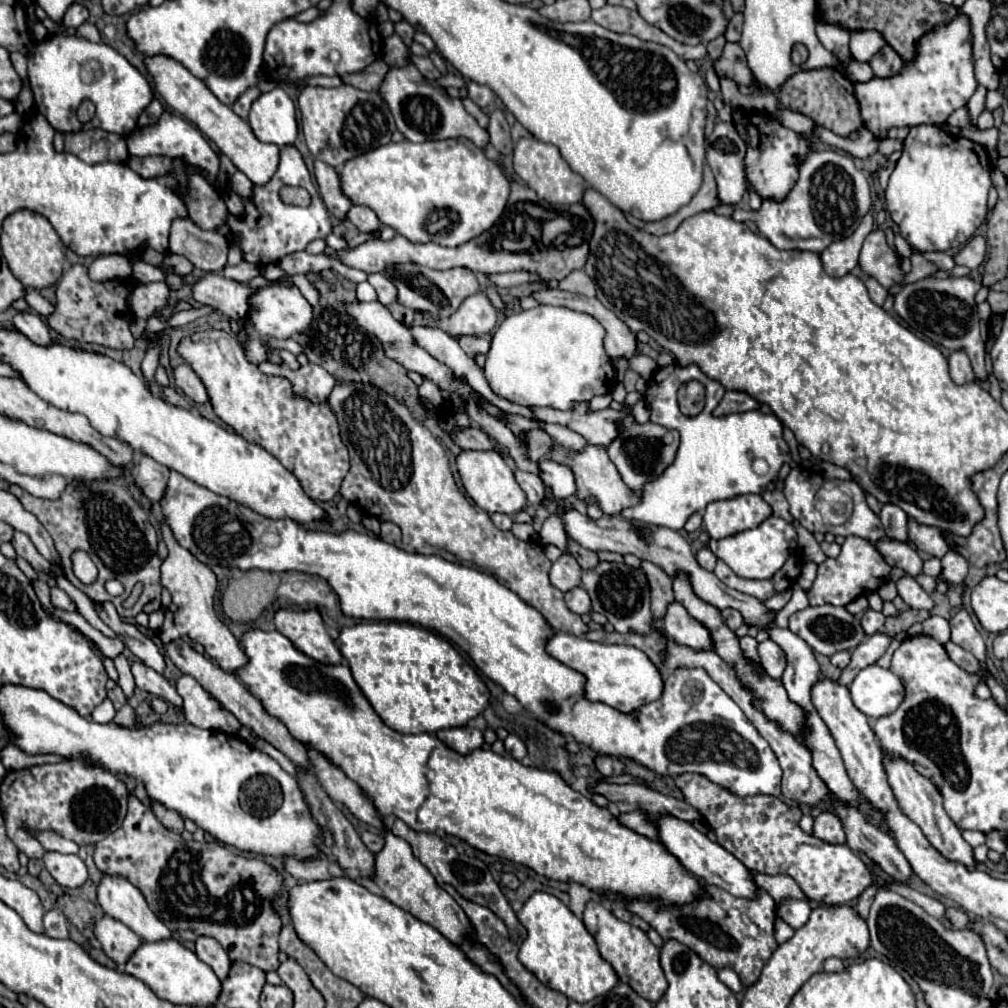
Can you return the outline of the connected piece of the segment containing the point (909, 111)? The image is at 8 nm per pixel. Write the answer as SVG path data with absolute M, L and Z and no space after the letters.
M958 13L952 23L936 27L918 41L916 59L904 65L900 75L890 79L874 77L868 83L856 83L854 95L860 105L864 127L878 139L884 139L890 127L944 123L954 109L966 105L976 85L978 83L974 79L972 67L970 23L962 13Z

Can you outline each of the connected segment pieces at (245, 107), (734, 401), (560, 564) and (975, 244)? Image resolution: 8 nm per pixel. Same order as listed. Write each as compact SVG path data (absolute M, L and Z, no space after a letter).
M250 87L246 93L242 93L242 97L236 99L236 103L232 105L234 113L240 115L242 119L248 117L248 111L250 111L250 105L260 97L260 89L258 87Z
M726 391L724 399L718 403L718 407L714 409L714 417L722 417L728 413L744 413L744 411L752 411L752 409L760 409L760 403L750 397L748 393L742 391Z
M564 553L556 563L552 563L550 583L566 593L580 585L580 573L582 573L582 569L580 569L578 561L572 555Z
M972 237L964 245L964 249L954 257L954 261L956 261L956 265L966 265L970 269L976 269L984 261L984 255L986 255L984 237Z

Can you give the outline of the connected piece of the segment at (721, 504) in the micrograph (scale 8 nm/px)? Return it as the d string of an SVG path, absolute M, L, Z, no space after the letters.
M740 495L726 501L712 501L704 511L704 529L712 539L724 539L758 527L772 515L760 495Z

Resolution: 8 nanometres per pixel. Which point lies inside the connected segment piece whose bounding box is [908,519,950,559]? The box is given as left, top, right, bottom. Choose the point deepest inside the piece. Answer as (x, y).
(930, 540)

